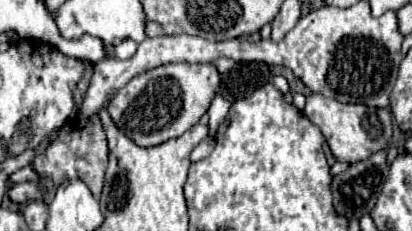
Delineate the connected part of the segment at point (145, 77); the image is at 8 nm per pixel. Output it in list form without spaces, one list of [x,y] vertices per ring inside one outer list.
[[[163,64],[137,74],[107,106],[115,126],[137,146],[149,148],[181,136],[207,112],[219,88],[219,72],[213,64]]]

